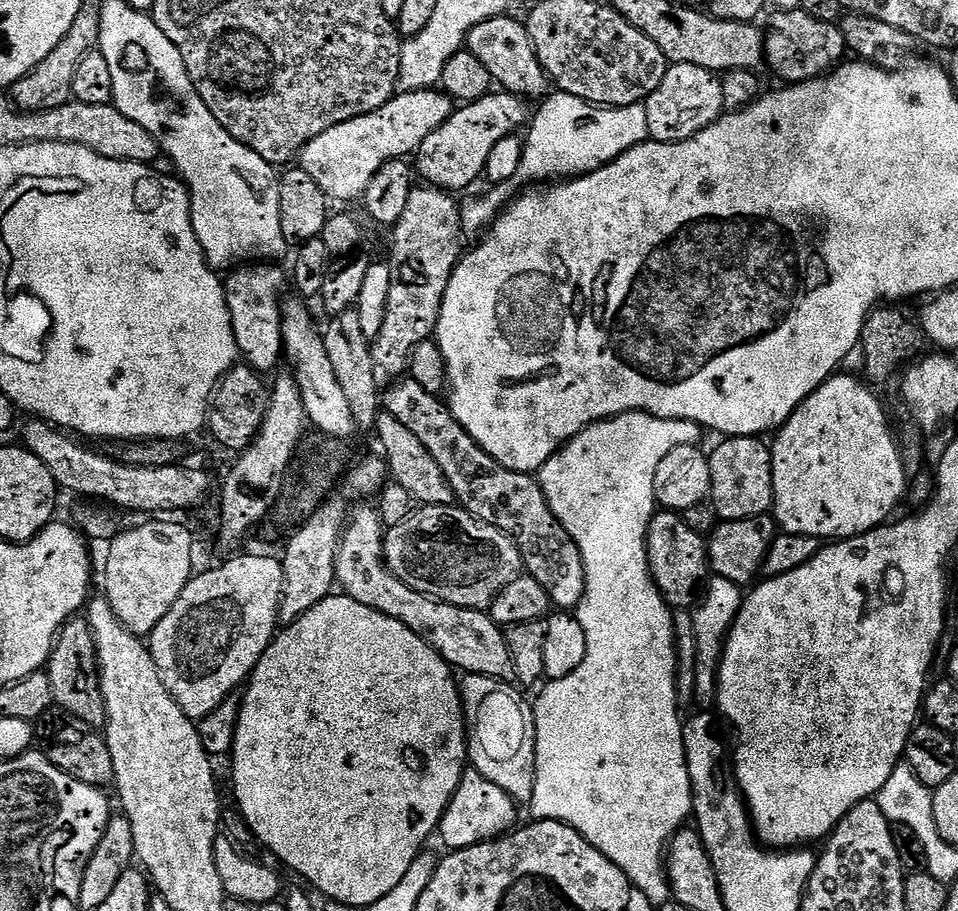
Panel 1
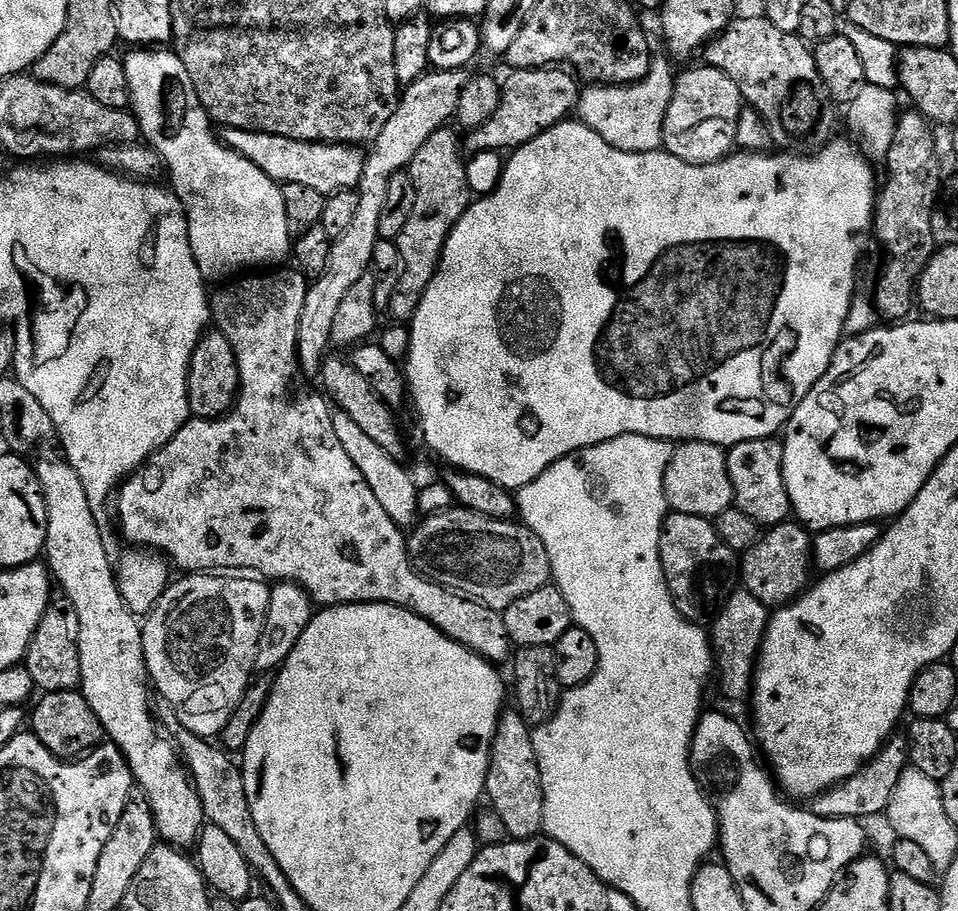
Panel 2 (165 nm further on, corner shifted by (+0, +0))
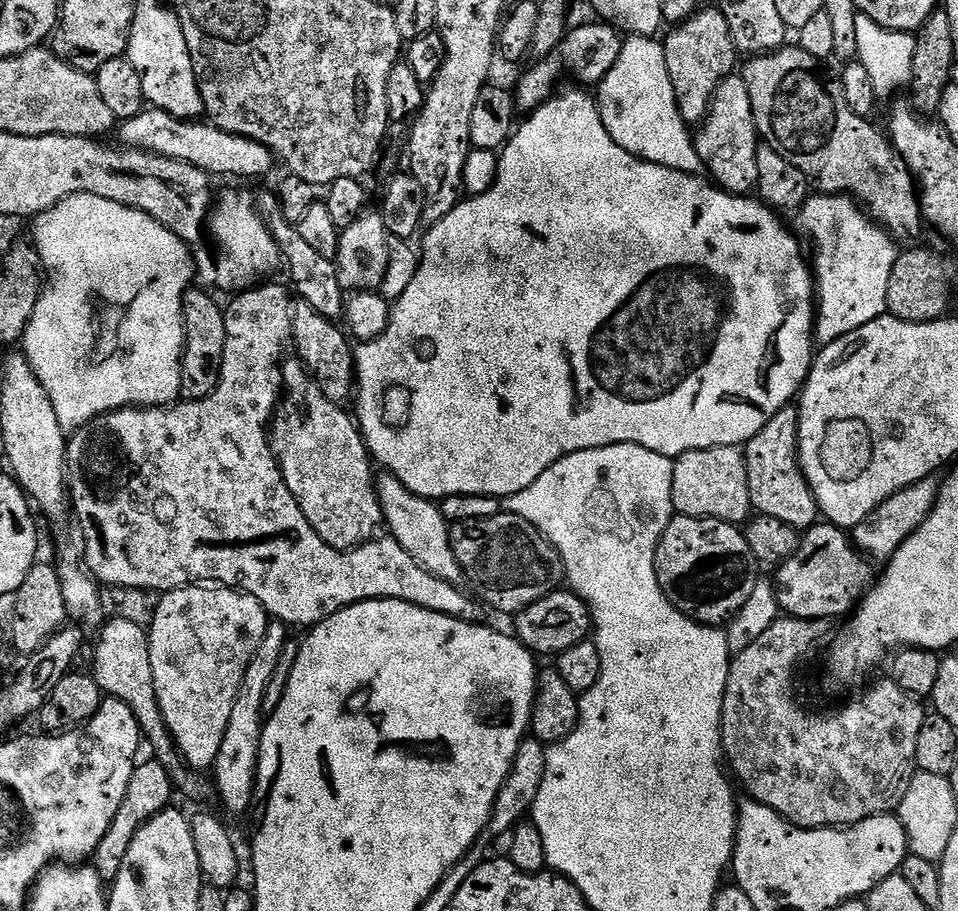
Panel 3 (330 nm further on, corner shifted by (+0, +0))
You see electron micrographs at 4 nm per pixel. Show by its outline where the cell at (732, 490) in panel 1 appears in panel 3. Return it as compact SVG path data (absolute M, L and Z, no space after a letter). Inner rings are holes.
M799 407L778 410L778 414L774 414L774 418L770 418L770 422L743 445L742 451L753 509L759 515L778 518L778 522L786 522L797 530L807 530L817 523L818 509L804 471L800 469L799 425Z

